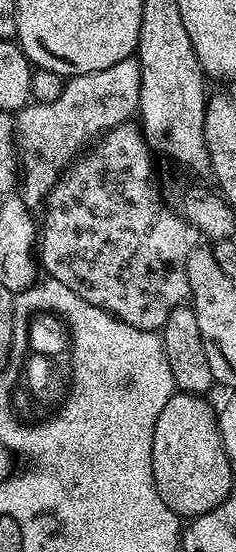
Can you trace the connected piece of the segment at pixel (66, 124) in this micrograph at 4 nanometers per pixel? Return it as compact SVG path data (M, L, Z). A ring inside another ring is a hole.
M131 55L120 59L120 63L112 63L112 67L104 67L104 71L92 71L69 78L63 84L60 95L51 102L35 100L27 104L26 108L17 110L16 153L20 158L20 196L31 211L41 210L45 206L50 192L54 190L63 173L85 150L91 148L102 134L109 129L115 129L117 125L127 124L137 114L141 82L140 63L137 56Z

